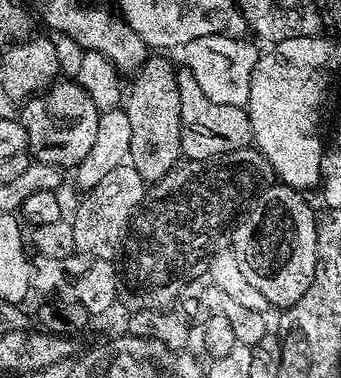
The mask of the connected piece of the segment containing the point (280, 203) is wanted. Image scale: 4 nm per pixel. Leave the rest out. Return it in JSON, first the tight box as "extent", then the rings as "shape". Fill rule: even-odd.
{"extent":[232,182,318,310],"shape":[[[281,182],[258,193],[232,230],[232,251],[249,284],[264,294],[267,305],[285,310],[312,286],[318,261],[318,220],[303,193]]]}

